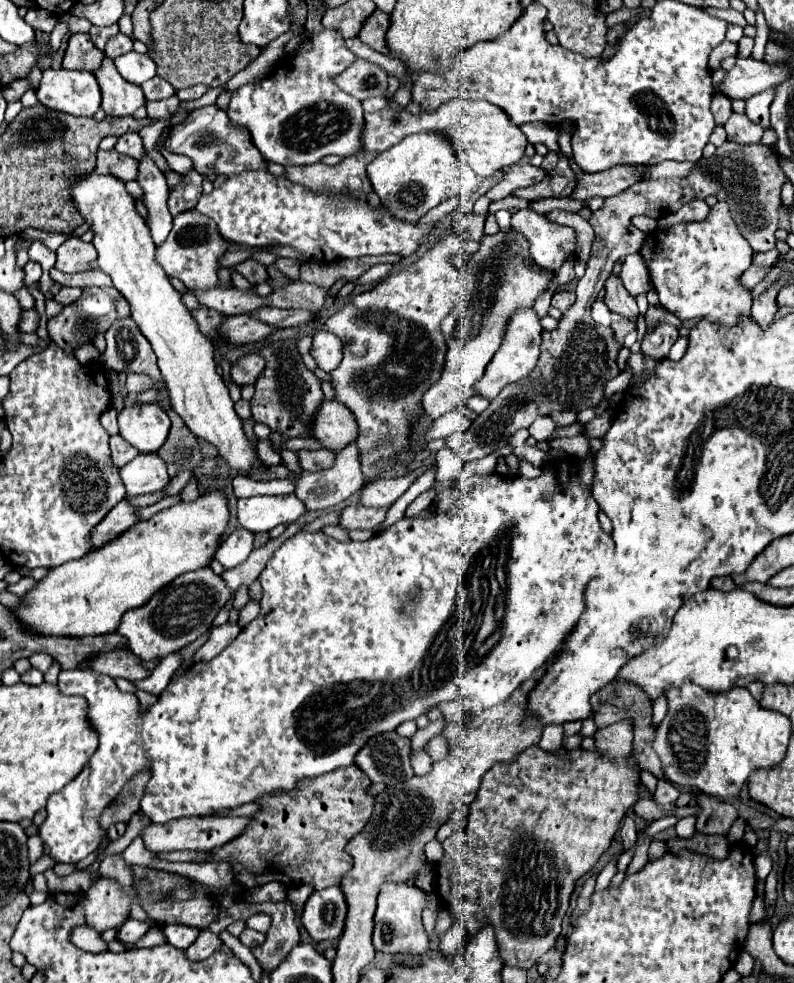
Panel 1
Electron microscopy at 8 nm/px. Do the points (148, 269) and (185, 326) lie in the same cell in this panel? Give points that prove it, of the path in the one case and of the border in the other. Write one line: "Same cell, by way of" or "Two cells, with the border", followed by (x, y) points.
Same cell, by way of (155, 302)

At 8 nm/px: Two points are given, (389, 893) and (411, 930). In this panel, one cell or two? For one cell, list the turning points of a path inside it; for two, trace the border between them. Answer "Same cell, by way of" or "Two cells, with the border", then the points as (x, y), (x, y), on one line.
Same cell, by way of (402, 912)

